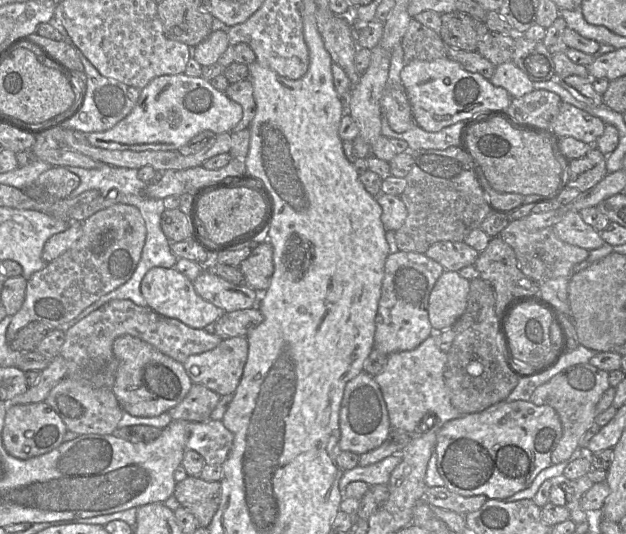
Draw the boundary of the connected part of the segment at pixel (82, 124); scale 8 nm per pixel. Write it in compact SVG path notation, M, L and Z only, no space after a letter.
M75 48L75 52L84 67L84 98L79 110L73 116L63 121L60 126L84 134L107 131L130 113L138 101L141 89L103 76L82 52L77 48Z

